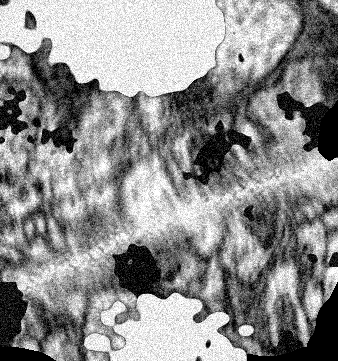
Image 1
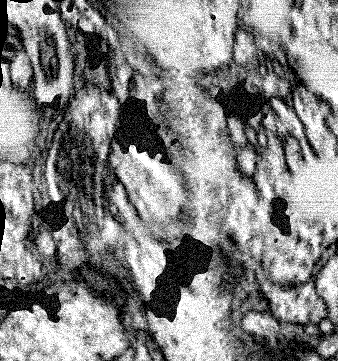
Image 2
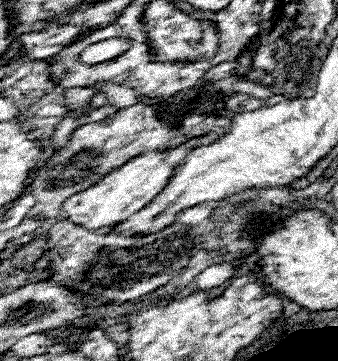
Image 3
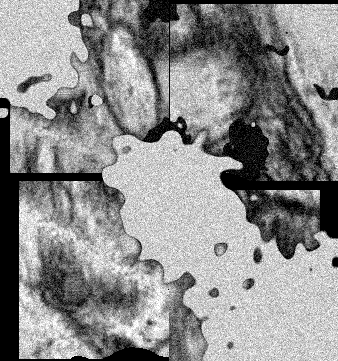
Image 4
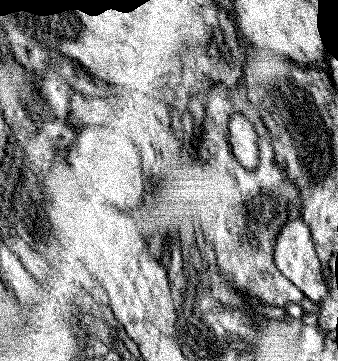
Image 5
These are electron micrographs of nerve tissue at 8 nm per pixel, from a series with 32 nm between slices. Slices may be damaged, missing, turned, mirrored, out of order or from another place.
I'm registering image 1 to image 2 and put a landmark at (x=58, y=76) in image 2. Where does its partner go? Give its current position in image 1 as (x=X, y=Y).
(x=276, y=293)

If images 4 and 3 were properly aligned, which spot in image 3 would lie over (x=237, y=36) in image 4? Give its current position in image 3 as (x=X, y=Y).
(x=253, y=236)

